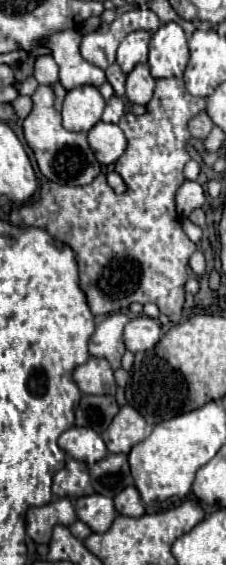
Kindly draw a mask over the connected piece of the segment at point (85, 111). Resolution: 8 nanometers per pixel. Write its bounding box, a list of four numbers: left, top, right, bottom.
[62,85,104,133]

